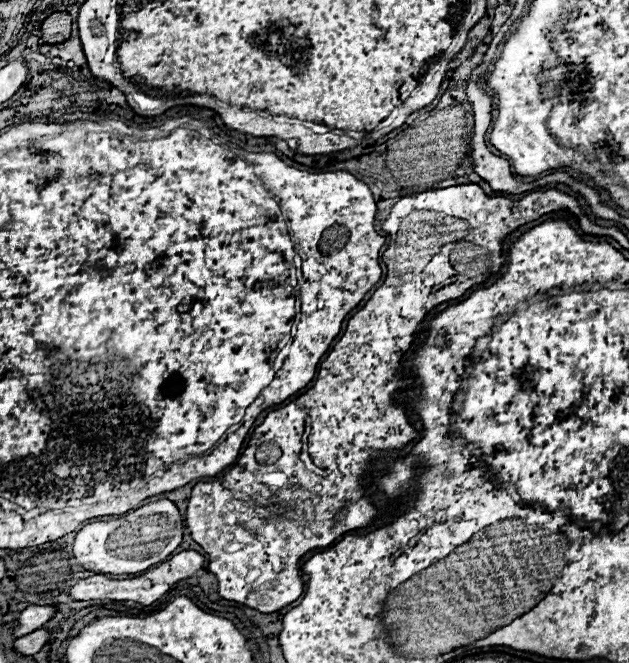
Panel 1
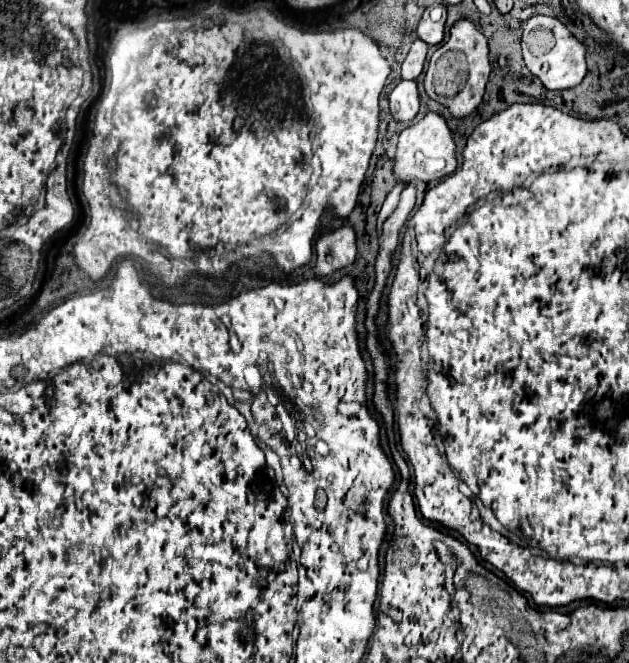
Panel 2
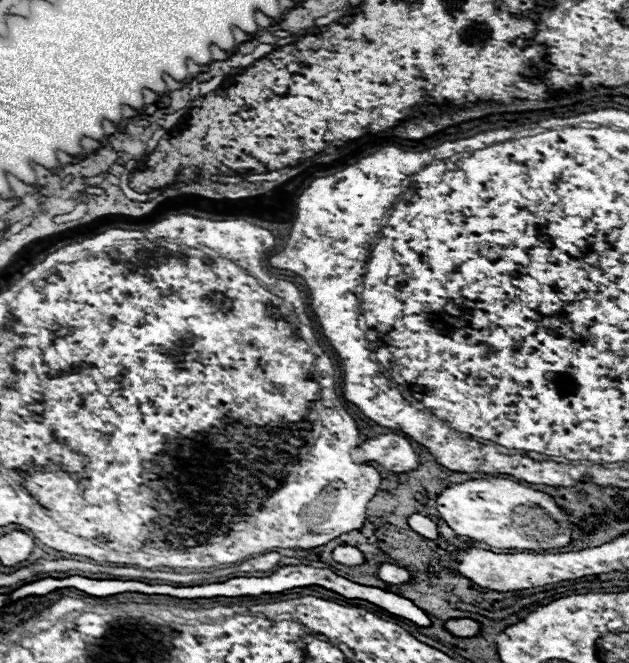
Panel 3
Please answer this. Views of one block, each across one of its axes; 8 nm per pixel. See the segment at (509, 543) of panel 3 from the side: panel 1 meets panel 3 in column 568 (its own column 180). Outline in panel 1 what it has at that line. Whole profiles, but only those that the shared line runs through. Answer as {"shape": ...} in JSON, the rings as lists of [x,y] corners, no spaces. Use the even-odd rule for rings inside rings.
{"shape":[[[158,500],[110,522],[92,522],[78,530],[72,544],[72,556],[94,574],[138,574],[168,558],[182,542],[184,522],[174,502]]]}

